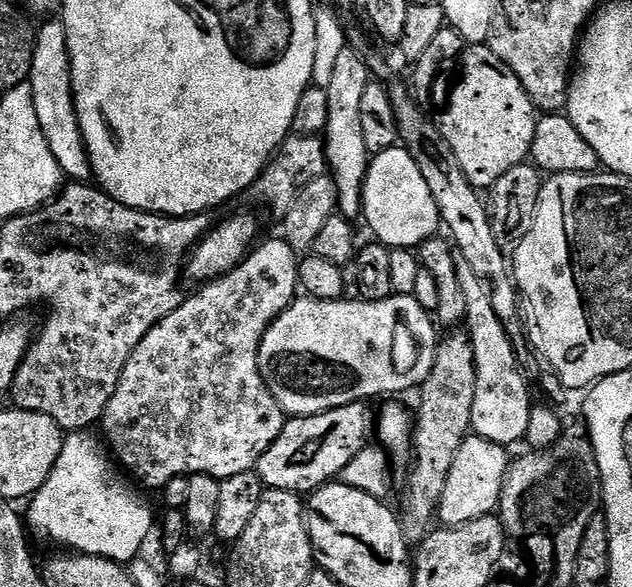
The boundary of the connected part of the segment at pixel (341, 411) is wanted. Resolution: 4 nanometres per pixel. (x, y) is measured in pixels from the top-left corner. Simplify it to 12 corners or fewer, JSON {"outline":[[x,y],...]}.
{"outline":[[372,412],[287,419],[258,460],[266,488],[309,494],[367,447]]}

